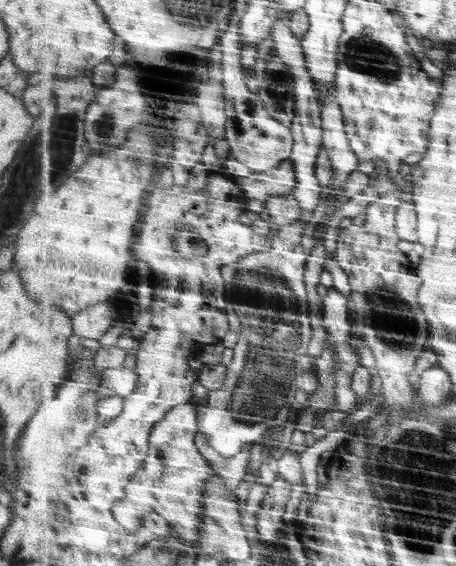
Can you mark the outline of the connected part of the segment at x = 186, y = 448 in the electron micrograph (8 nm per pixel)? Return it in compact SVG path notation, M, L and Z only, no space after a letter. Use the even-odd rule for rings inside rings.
M194 402L175 407L154 428L146 466L139 472L139 476L135 476L135 480L131 480L131 488L127 488L127 500L123 500L123 504L115 504L115 516L129 532L137 532L143 526L147 514L159 512L175 524L175 530L183 538L201 538L199 530L205 520L203 499L206 486L210 478L214 478L215 470L197 448L195 438L199 432L199 408Z

